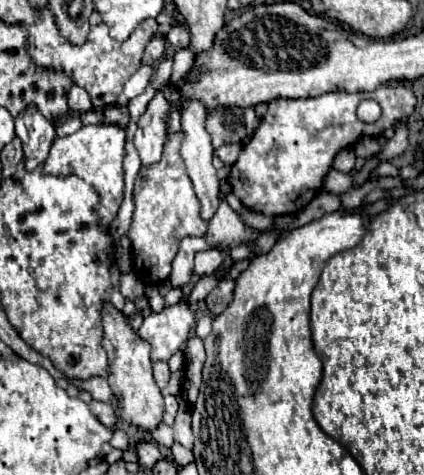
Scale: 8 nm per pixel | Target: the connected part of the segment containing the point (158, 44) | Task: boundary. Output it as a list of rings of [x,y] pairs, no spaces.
[[[156,33],[152,41],[148,41],[146,51],[144,51],[144,63],[154,63],[164,55],[164,35]]]

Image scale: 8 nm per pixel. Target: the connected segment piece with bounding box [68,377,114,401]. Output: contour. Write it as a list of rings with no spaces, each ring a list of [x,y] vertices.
[[[90,377],[88,381],[68,381],[76,385],[80,391],[88,391],[94,401],[110,401],[114,397],[110,383],[104,377]]]

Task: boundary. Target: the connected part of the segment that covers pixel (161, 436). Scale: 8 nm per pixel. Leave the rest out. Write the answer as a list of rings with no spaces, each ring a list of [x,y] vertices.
[[[160,423],[156,429],[150,431],[152,439],[158,443],[158,445],[164,445],[164,447],[170,447],[172,441],[174,441],[174,431],[172,427],[168,427],[166,423]]]

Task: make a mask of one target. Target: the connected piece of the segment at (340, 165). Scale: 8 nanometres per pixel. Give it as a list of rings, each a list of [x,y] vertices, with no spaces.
[[[353,148],[342,149],[336,155],[332,167],[344,174],[349,174],[355,166],[356,156],[354,155]]]

